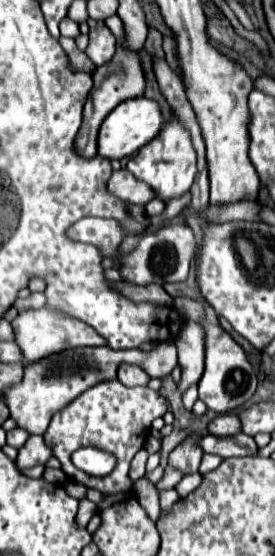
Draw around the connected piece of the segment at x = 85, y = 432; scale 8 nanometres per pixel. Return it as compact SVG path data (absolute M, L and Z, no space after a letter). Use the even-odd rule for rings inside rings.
M119 380L101 382L93 388L89 388L79 398L75 398L65 410L55 414L47 432L43 434L43 438L53 448L55 458L61 462L63 472L69 478L85 484L87 488L95 488L105 496L121 494L121 492L129 492L133 486L133 482L127 476L129 464L131 464L133 456L143 448L147 434L151 430L151 422L155 418L163 416L165 412L167 412L167 400L159 392L153 392L149 386L127 388L127 386L119 384ZM81 446L95 446L95 448L115 454L117 456L115 470L103 478L95 478L95 476L89 476L89 474L81 472L79 468L75 468L71 462L71 454Z

